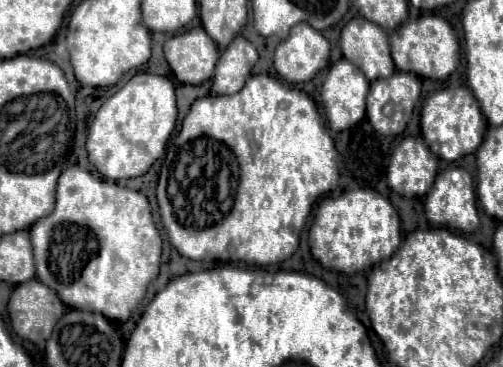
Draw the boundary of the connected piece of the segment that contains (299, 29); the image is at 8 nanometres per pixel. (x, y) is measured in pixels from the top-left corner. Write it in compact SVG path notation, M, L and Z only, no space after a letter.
M297 24L291 28L289 38L285 38L275 48L275 70L287 82L309 82L321 68L327 66L329 60L329 42L323 38L321 32L313 30L309 24Z

